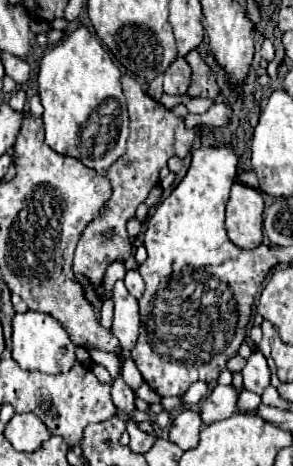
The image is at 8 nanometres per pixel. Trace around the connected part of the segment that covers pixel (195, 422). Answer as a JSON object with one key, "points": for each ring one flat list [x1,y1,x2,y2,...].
{"points":[[184,410,180,412,170,426,170,440,174,444,178,444,182,450,190,450,198,446,198,434,202,428,202,420,200,414]]}

